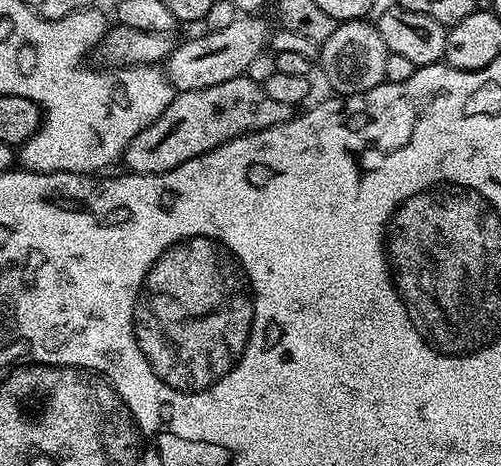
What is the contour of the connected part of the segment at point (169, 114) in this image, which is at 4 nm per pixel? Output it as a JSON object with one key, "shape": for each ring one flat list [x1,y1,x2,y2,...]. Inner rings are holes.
{"shape":[[245,75,197,91,176,92,158,119,145,127,145,131,133,135,121,161,133,173,164,173,221,147,234,137,256,133,265,127,277,127,277,123,285,123,292,115,292,106,274,101,270,95,265,95,260,82]]}

